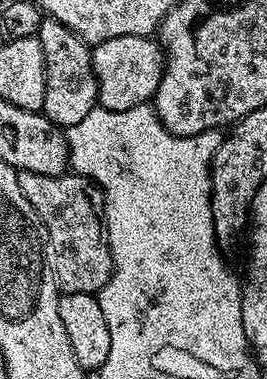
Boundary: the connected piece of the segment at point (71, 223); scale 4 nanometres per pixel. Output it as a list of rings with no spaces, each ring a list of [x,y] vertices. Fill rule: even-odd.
[[[18,172],[20,190],[36,210],[46,229],[46,261],[62,292],[96,294],[114,273],[114,256],[106,241],[102,189],[87,176],[63,174],[45,176]]]

